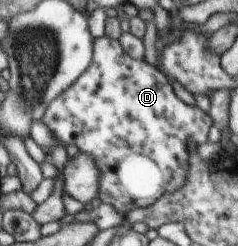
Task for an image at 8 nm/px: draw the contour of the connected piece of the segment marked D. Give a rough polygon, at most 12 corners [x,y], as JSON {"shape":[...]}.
{"shape":[[118,39],[41,120],[126,216],[185,187],[213,115]]}

